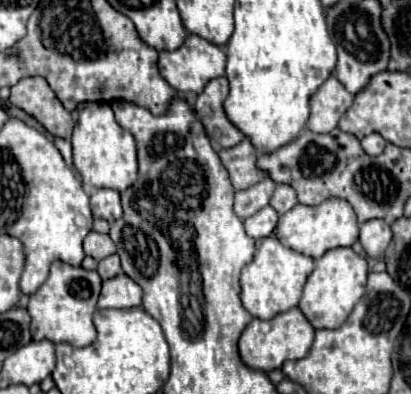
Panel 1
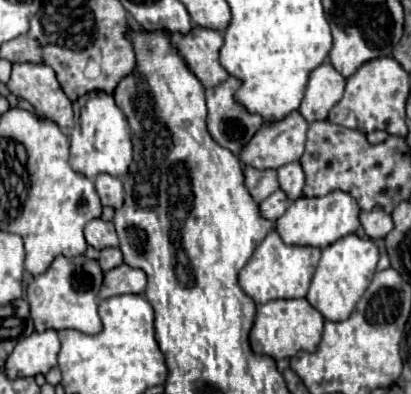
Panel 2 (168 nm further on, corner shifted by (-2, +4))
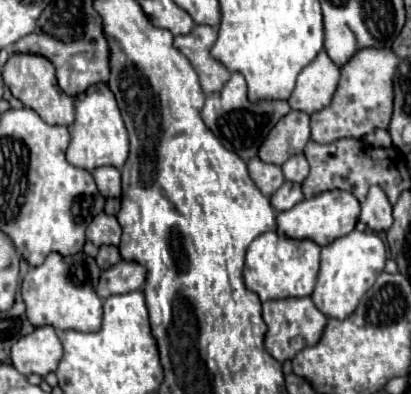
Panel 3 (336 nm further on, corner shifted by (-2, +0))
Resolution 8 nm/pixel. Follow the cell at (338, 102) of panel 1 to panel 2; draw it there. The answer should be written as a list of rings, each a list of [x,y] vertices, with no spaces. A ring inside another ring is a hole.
[[[322,63],[320,67],[316,67],[308,79],[300,115],[308,123],[328,119],[328,113],[344,95],[344,85],[346,79],[330,63]]]

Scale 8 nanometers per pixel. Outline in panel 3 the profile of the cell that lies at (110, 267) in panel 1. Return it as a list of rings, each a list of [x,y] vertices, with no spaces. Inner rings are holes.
[[[102,245],[100,251],[98,251],[98,255],[96,255],[96,263],[98,263],[100,269],[112,267],[112,265],[116,265],[120,259],[122,259],[122,257],[120,257],[120,253],[118,253],[118,247],[114,247],[114,245]]]

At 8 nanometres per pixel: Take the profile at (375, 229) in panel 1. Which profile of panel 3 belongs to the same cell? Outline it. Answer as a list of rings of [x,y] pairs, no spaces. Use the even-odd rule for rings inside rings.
[[[374,185],[370,187],[364,203],[362,203],[362,213],[360,221],[366,223],[372,231],[388,231],[392,225],[392,203],[384,195],[384,191]]]

